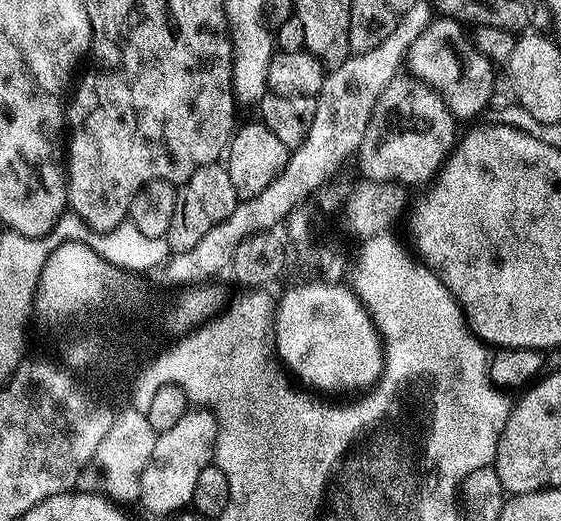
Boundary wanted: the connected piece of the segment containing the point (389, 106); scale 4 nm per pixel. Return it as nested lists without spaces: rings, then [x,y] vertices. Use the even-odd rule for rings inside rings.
[[[397,75],[382,91],[366,123],[358,150],[361,174],[369,181],[395,181],[405,187],[431,182],[458,140],[456,125],[457,118],[430,86],[414,76]]]

